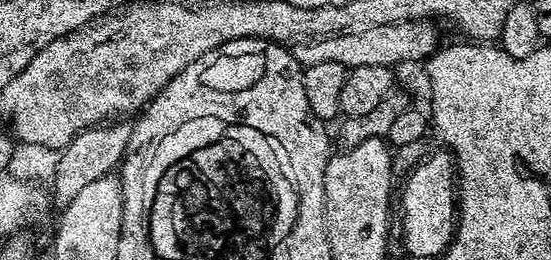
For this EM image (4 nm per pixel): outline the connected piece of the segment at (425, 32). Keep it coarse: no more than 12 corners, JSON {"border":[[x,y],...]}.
{"border":[[429,19],[303,43],[303,68],[425,61],[438,50]]}

